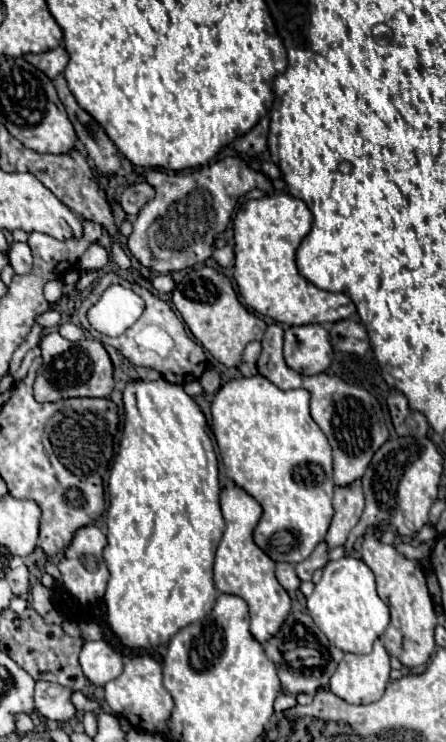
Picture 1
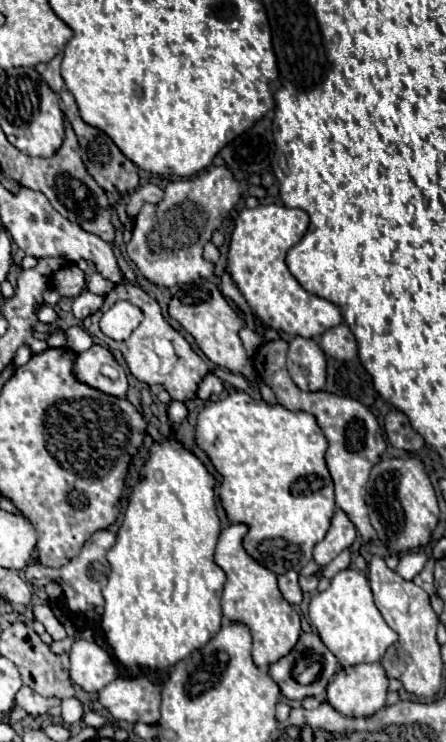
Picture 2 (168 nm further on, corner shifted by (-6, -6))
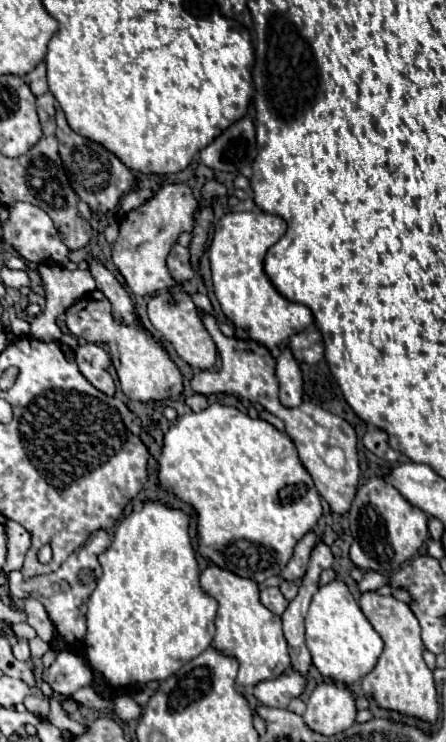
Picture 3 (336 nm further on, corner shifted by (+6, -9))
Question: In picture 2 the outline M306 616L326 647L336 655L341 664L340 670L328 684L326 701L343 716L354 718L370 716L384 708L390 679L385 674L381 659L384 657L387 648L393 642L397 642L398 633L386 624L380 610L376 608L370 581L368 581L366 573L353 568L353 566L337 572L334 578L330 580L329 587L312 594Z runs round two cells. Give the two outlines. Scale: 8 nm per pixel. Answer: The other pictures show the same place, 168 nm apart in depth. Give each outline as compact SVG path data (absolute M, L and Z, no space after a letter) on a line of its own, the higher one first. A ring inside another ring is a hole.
M353 566L337 572L329 587L312 594L306 616L326 647L336 655L341 667L379 662L387 648L397 642L398 633L386 624L376 608L366 573Z
M381 661L374 663L362 662L352 666L341 667L328 684L326 701L347 717L365 717L375 714L386 705L390 679L385 674Z

